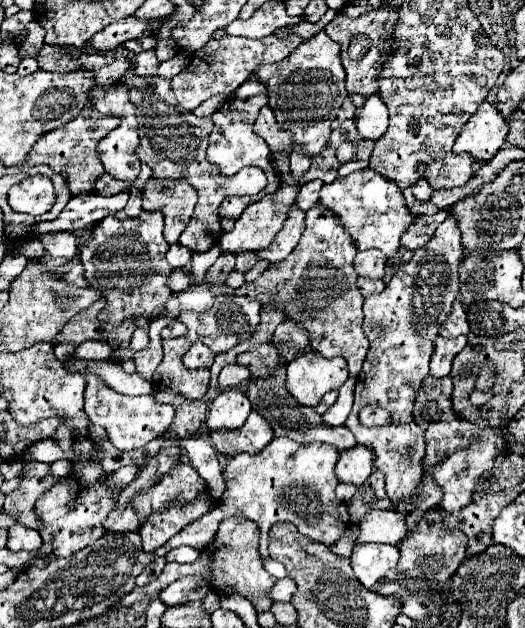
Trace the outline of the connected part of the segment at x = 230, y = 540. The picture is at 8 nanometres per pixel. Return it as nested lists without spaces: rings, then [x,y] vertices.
[[[234,514],[228,520],[220,522],[220,528],[218,528],[214,542],[210,544],[210,548],[206,546],[206,550],[204,550],[204,554],[208,558],[202,558],[202,552],[200,552],[200,558],[194,564],[166,564],[166,568],[162,570],[162,574],[154,582],[150,582],[148,586],[142,586],[142,588],[134,588],[130,594],[124,596],[124,600],[120,600],[112,606],[116,606],[116,608],[130,606],[136,600],[140,600],[140,596],[156,598],[160,594],[160,590],[166,588],[168,584],[172,584],[174,580],[192,574],[192,576],[200,576],[202,580],[206,580],[206,584],[216,594],[220,594],[220,596],[224,596],[224,594],[226,596],[230,596],[230,594],[244,596],[254,604],[256,612],[266,612],[272,606],[272,600],[268,598],[266,592],[272,588],[276,578],[270,576],[262,566],[262,558],[258,552],[258,538],[260,538],[260,528],[256,528],[256,524],[252,524],[252,520],[244,520],[244,516]]]

